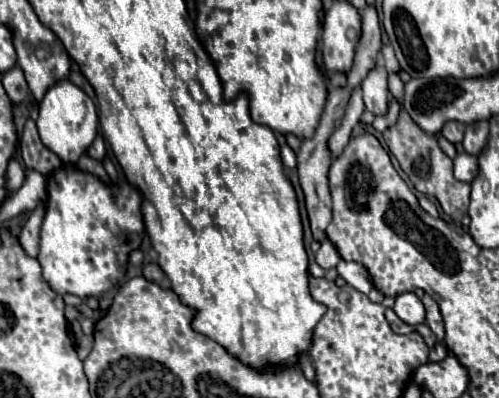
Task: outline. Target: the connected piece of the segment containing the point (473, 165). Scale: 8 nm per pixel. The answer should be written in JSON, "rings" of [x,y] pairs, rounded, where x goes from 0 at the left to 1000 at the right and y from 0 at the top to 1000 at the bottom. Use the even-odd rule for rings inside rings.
{"rings":[[[918,384],[910,399],[910,445],[942,460],[958,440],[958,405],[942,384]]]}

